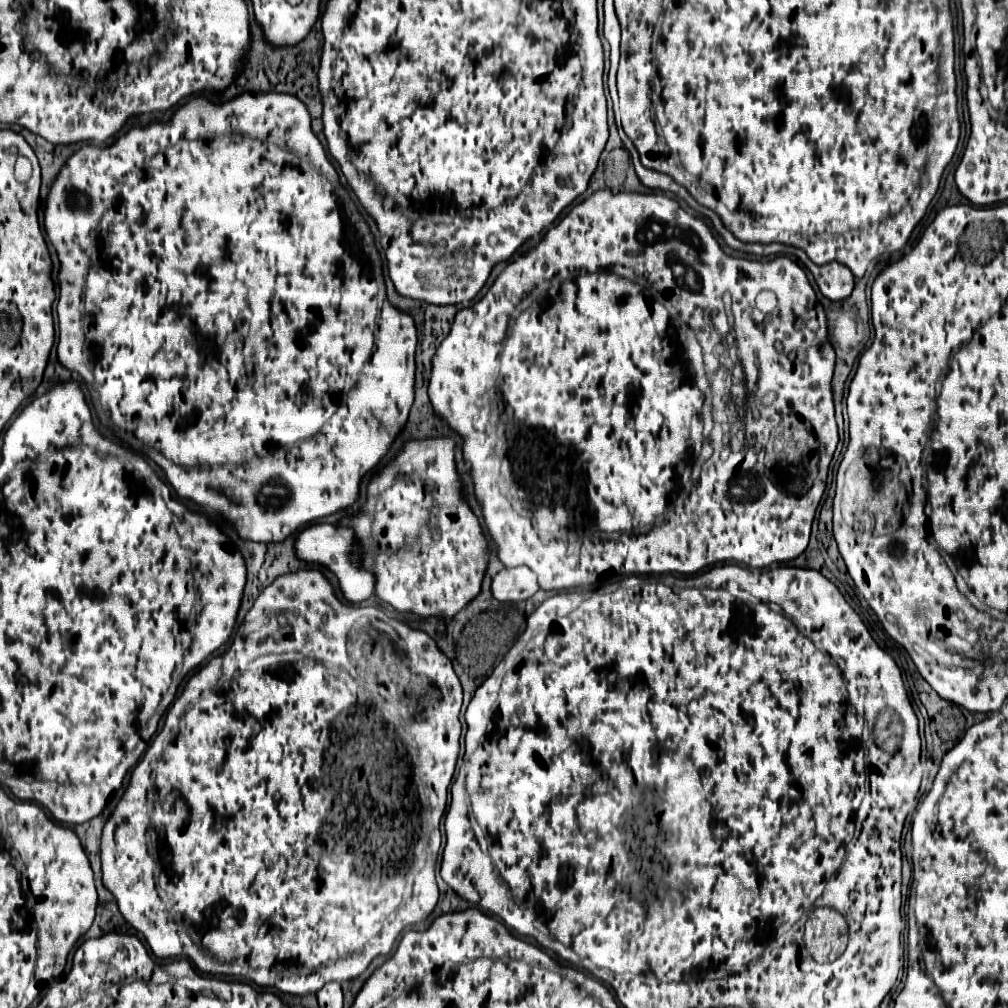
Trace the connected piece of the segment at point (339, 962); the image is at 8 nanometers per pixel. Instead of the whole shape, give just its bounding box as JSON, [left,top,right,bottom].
[102,568,462,996]

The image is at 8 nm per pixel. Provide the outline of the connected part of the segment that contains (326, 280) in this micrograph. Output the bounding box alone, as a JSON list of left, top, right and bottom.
[44,92,418,544]

